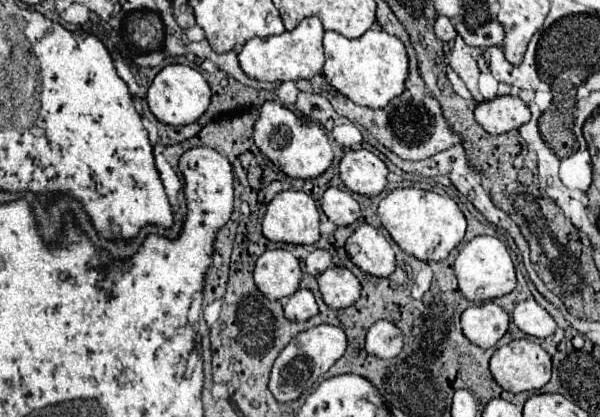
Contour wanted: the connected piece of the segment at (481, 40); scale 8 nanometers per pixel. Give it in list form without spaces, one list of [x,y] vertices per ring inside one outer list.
[[[490,20],[484,26],[480,26],[476,32],[467,30],[465,24],[455,26],[457,33],[462,37],[466,44],[486,48],[486,46],[500,46],[504,42],[504,28],[498,20]]]

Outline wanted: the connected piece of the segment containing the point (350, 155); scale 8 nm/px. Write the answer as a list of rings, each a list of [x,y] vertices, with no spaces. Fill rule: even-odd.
[[[370,150],[346,152],[340,162],[340,178],[350,192],[374,196],[380,194],[388,180],[386,164]]]

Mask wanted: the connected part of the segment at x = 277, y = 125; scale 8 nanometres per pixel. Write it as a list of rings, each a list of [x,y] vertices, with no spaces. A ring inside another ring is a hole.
[[[266,102],[260,108],[260,116],[254,124],[254,142],[262,154],[266,154],[274,166],[278,166],[290,178],[318,178],[332,164],[334,152],[326,130],[318,124],[310,124],[304,118],[296,116],[290,108],[280,102]]]

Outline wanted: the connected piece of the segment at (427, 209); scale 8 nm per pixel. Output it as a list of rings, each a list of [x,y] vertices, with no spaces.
[[[398,188],[388,192],[378,206],[382,226],[388,230],[392,240],[410,256],[422,262],[440,262],[462,242],[466,232],[466,218],[458,204],[450,196],[442,196],[430,190]]]

